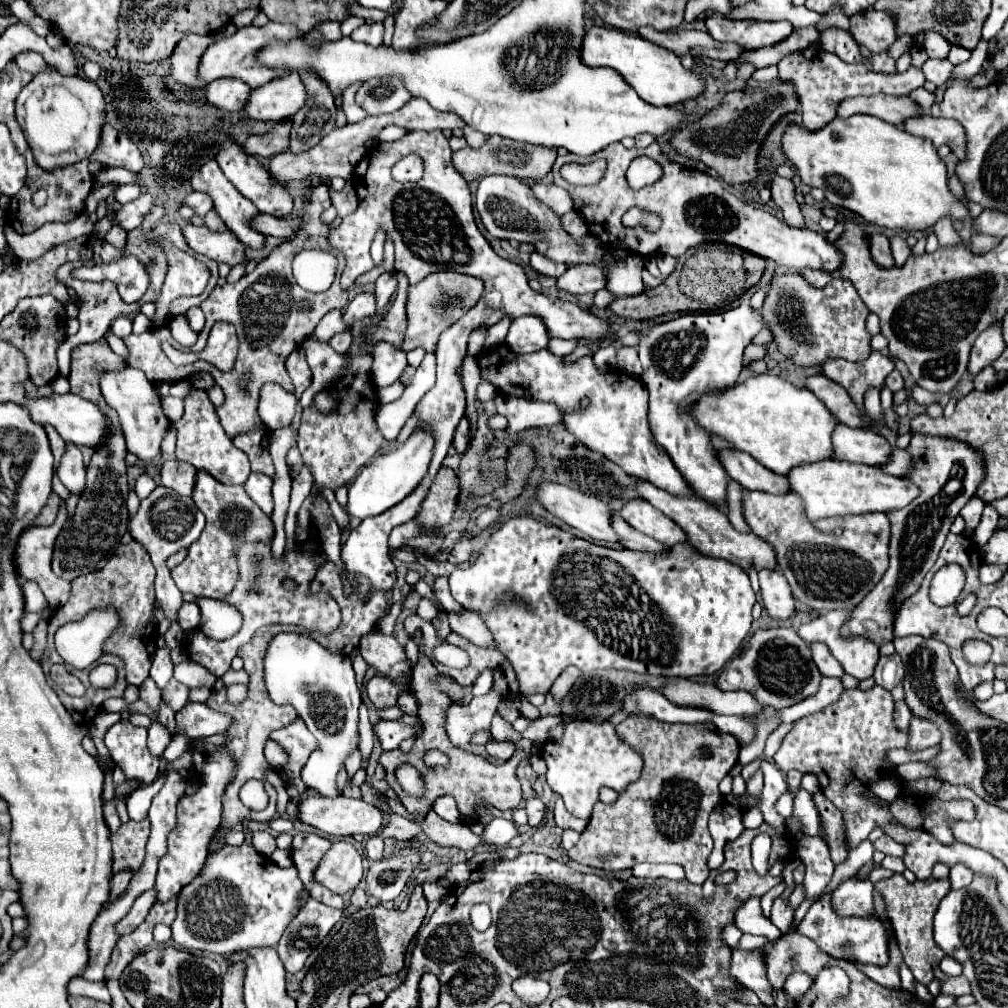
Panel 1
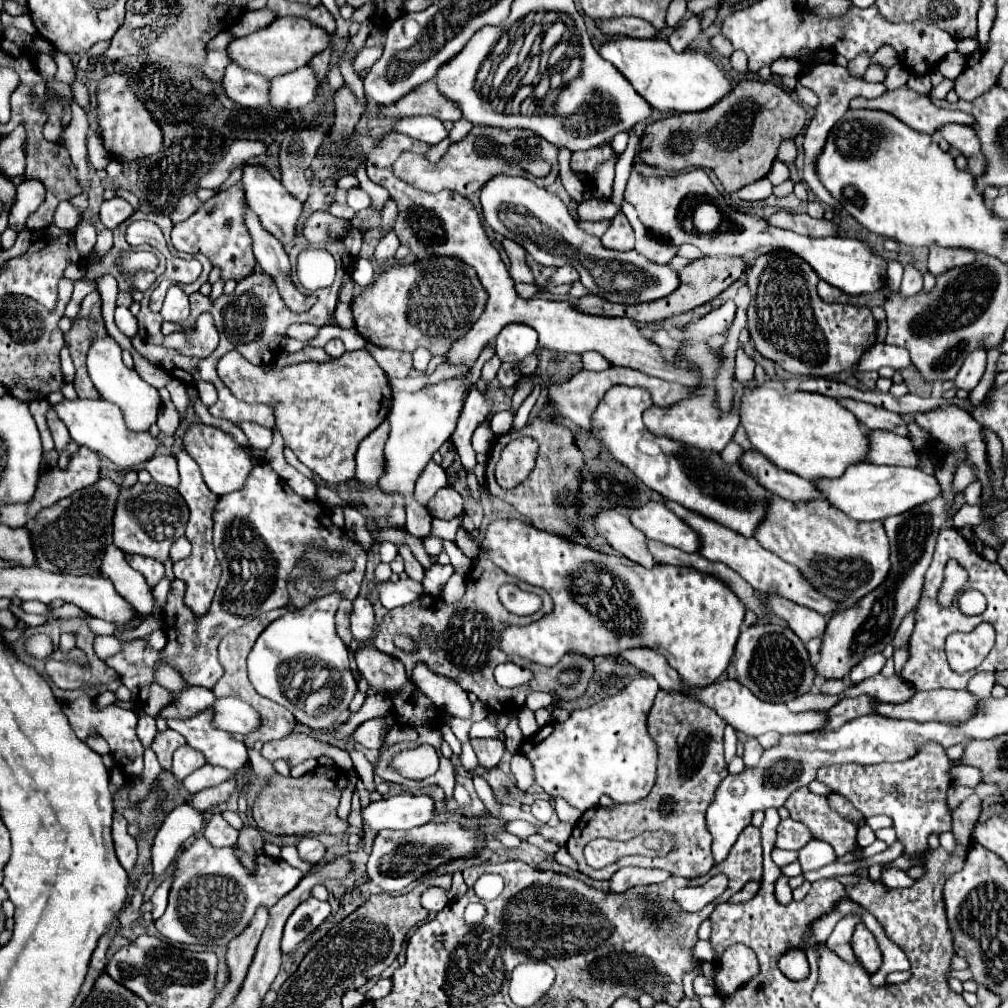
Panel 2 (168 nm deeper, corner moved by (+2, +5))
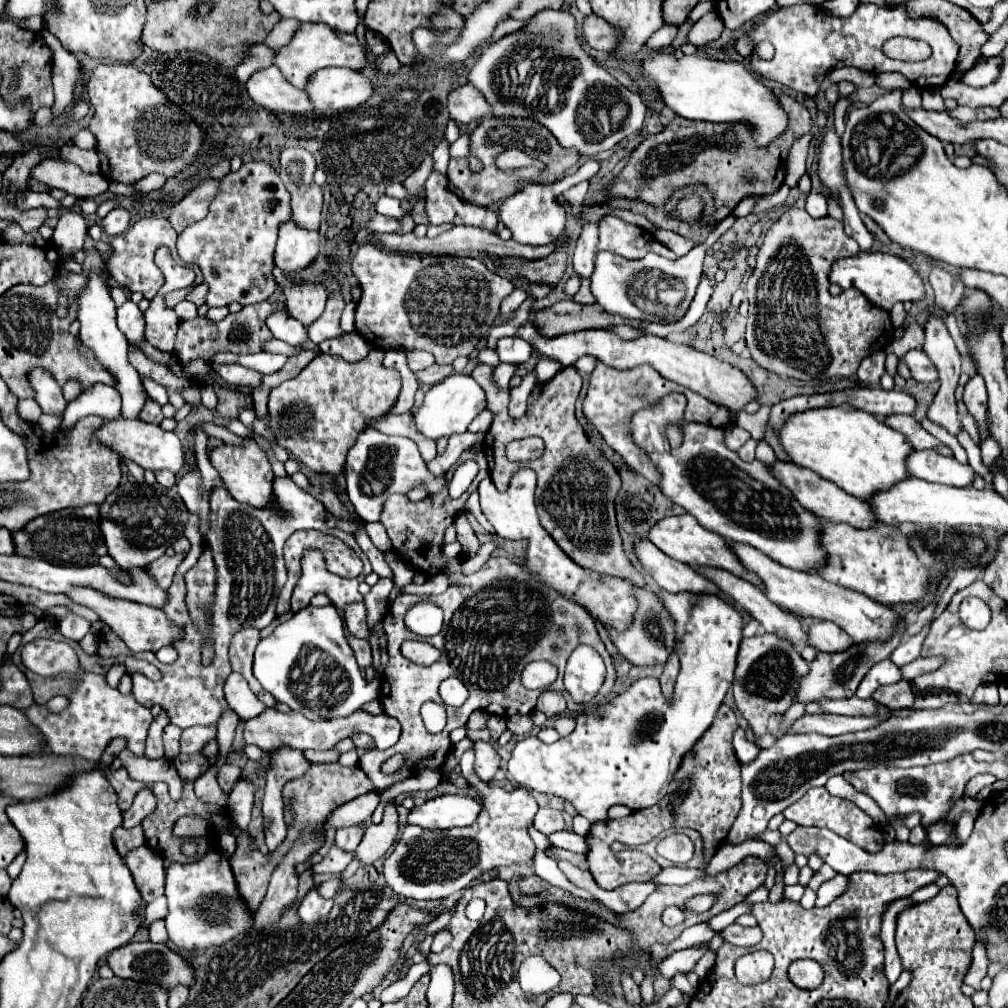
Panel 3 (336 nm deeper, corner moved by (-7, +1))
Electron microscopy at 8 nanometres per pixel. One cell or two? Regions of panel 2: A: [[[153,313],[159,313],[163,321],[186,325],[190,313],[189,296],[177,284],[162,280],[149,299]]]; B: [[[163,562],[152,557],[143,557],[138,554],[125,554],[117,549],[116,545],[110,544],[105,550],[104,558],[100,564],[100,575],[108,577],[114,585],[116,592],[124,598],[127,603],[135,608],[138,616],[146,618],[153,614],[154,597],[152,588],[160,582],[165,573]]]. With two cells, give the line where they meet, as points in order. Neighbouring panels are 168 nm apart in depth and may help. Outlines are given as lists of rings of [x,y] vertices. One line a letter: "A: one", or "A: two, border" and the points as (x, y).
A: two, border (172, 283), (166, 290), (159, 313)
B: two, border (125, 554), (125, 560), (145, 579), (151, 588)

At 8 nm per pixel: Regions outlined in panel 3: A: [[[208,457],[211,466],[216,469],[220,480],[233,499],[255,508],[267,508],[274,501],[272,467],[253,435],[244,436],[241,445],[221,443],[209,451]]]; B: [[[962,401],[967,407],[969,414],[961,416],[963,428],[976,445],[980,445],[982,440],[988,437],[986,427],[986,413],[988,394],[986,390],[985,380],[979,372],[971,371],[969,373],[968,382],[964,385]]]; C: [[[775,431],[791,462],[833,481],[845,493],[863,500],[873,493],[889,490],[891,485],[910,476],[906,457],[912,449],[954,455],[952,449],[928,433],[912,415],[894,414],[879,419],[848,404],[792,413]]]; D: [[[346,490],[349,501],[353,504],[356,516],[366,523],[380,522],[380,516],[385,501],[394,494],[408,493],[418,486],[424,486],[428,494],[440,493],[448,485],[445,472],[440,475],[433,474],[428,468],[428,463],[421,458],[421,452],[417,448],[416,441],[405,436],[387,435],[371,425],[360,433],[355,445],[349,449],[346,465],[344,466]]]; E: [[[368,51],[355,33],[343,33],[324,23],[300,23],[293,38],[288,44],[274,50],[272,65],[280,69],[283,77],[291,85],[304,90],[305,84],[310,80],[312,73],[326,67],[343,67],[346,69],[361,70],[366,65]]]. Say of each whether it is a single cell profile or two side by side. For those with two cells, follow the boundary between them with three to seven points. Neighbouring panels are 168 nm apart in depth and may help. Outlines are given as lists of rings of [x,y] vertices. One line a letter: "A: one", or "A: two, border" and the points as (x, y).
A: one
B: two, border (969, 414), (976, 420), (981, 440)
C: two, border (882, 419), (888, 426), (899, 432), (913, 448)
D: one
E: one

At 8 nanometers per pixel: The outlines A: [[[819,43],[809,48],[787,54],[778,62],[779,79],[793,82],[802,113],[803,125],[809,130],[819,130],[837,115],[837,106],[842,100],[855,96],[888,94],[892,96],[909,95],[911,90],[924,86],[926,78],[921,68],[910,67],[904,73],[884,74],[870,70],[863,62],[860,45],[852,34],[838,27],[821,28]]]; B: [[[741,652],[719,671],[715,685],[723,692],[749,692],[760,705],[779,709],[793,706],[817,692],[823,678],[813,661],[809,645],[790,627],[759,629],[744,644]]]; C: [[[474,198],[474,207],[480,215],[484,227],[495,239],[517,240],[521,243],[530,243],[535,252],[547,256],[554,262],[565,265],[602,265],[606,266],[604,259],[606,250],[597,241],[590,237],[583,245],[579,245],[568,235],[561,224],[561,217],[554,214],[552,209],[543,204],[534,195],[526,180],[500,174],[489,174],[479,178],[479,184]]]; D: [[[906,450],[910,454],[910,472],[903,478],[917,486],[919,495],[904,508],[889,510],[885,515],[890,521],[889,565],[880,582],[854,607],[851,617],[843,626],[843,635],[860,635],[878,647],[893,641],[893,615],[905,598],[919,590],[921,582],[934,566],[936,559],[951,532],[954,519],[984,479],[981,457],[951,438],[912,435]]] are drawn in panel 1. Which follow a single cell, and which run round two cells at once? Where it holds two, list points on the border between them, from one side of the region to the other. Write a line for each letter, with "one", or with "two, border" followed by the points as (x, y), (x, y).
A: two, border (818, 43), (846, 62), (863, 62)
B: one
C: one
D: one

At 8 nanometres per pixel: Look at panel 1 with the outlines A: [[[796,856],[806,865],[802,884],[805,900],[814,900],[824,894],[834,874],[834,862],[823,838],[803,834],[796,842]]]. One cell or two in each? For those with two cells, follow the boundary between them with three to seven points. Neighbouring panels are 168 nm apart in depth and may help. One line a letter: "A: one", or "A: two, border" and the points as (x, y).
A: one

